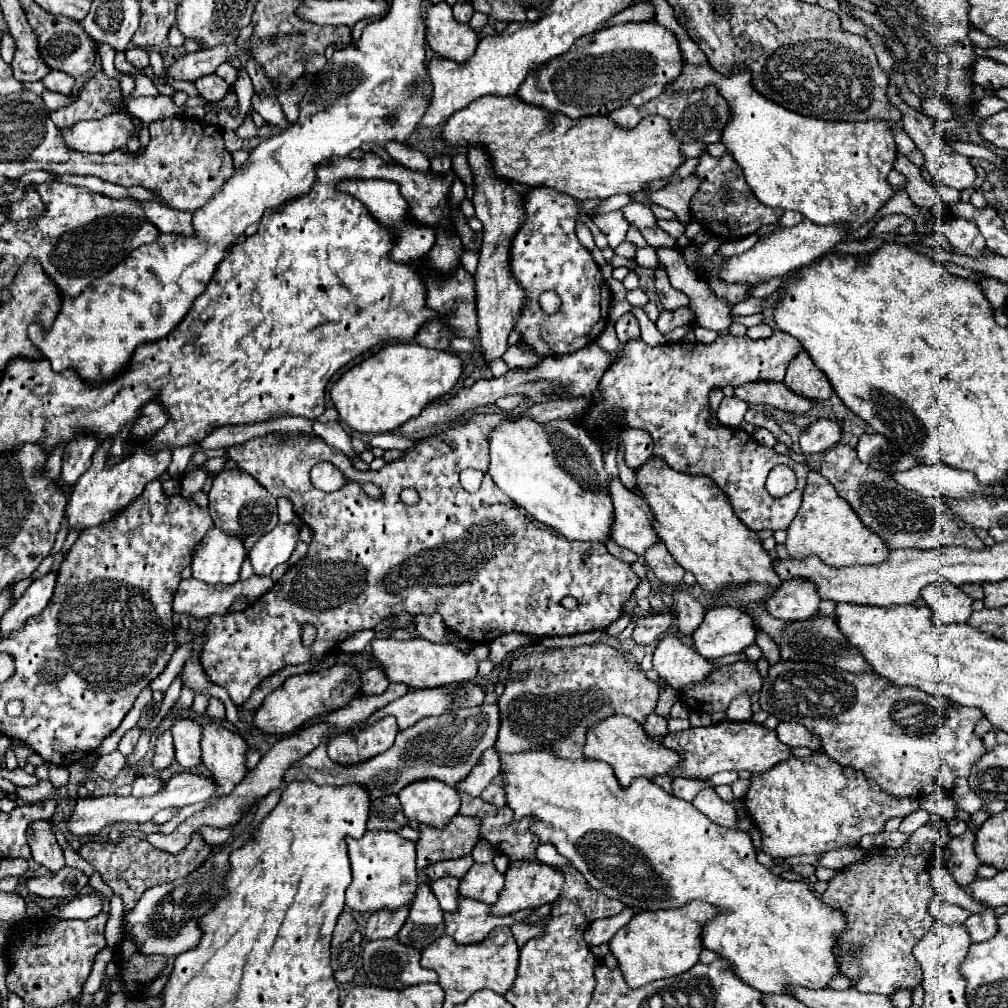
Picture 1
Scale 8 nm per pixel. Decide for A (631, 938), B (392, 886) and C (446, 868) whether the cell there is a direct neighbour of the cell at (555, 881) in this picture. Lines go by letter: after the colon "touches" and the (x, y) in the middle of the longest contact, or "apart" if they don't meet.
A: apart
B: apart
C: apart

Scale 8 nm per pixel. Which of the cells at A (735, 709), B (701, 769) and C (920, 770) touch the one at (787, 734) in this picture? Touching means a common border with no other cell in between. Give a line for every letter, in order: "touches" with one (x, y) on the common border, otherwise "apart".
A: apart
B: touches (780, 740)
C: touches (806, 729)

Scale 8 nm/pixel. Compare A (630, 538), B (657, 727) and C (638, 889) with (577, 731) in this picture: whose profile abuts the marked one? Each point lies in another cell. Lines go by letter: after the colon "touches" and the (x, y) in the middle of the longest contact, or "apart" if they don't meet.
A: apart
B: touches (647, 716)
C: touches (545, 750)

